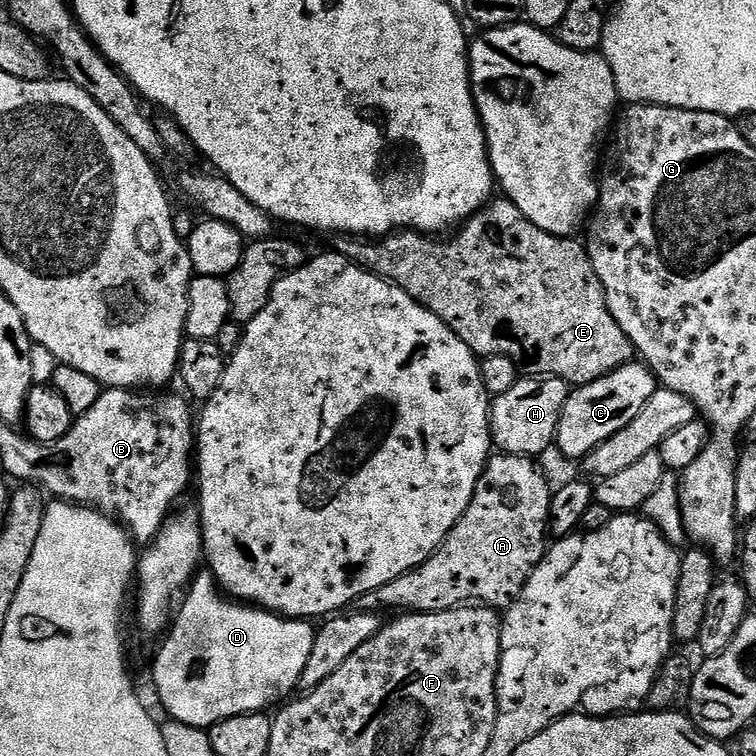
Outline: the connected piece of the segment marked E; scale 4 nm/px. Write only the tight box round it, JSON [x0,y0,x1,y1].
[334,198,634,386]

